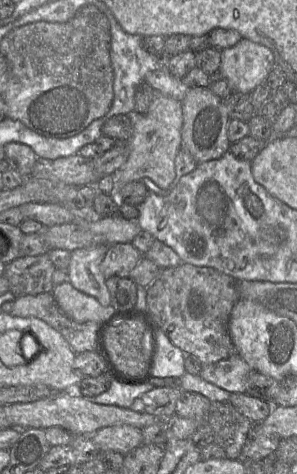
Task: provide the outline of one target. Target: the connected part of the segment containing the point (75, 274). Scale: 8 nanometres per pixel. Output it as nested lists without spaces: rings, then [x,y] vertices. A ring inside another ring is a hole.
[[[99,244],[75,249],[71,252],[67,269],[68,281],[77,290],[96,298],[106,308],[111,306],[111,296],[101,270],[101,263],[107,247],[107,244]]]

